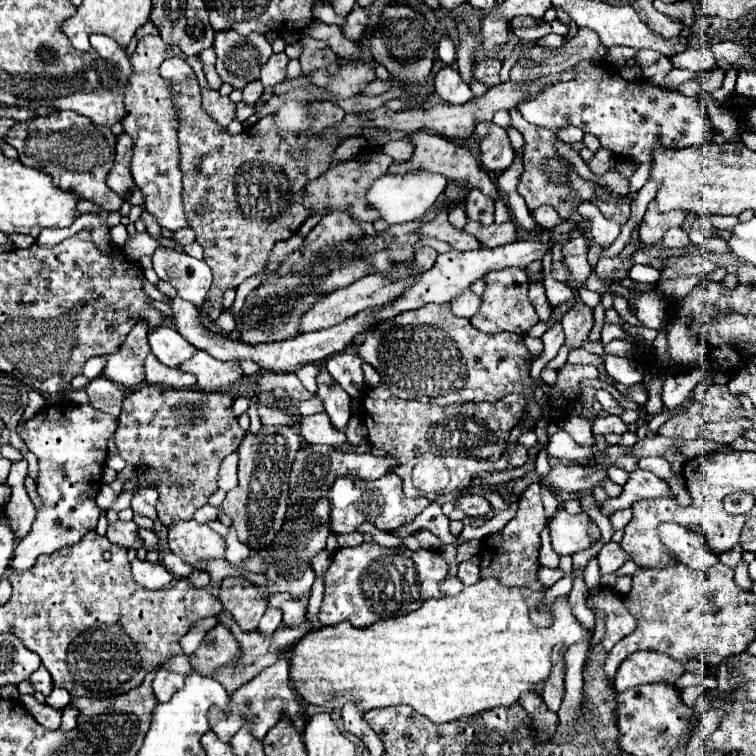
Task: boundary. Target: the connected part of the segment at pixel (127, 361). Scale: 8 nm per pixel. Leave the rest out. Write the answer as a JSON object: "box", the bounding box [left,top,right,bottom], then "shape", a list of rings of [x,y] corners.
{"box":[104,320,148,388],"shape":[[[140,320],[126,336],[126,342],[120,352],[106,356],[104,376],[124,388],[134,388],[144,382],[144,358],[148,354],[148,324]]]}

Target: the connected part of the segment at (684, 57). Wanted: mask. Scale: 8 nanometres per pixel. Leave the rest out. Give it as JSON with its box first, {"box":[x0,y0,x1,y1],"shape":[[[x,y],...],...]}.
{"box":[670,48,716,72],"shape":[[[686,48],[680,54],[670,56],[670,62],[676,68],[684,68],[684,70],[692,70],[692,72],[704,72],[704,70],[712,70],[716,66],[716,58],[710,50],[702,50],[702,48]]]}

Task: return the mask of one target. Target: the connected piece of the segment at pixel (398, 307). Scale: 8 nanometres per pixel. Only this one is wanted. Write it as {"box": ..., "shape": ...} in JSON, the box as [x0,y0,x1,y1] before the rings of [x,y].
{"box":[376,240,554,322],"shape":[[[548,240],[548,242],[514,242],[514,244],[506,244],[506,246],[498,246],[498,248],[482,248],[482,250],[472,250],[472,252],[452,250],[448,254],[440,254],[436,264],[424,276],[420,276],[414,286],[410,286],[402,296],[398,296],[396,300],[384,304],[382,310],[376,312],[376,320],[382,322],[382,320],[388,320],[388,318],[394,318],[400,312],[422,308],[424,304],[430,304],[430,302],[436,302],[436,304],[452,302],[458,292],[470,288],[470,284],[474,280],[482,278],[490,270],[502,270],[502,268],[508,268],[508,266],[526,268],[530,262],[542,260],[542,256],[552,246],[554,246],[552,240]]]}

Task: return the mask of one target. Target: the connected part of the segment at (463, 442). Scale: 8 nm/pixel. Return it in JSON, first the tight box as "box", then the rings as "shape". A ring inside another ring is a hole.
{"box":[364,384,524,464],"shape":[[[380,384],[374,390],[368,390],[364,396],[364,424],[368,428],[370,444],[374,448],[386,450],[400,464],[426,452],[446,456],[472,456],[476,460],[500,460],[512,428],[522,418],[524,406],[524,396],[508,394],[494,404],[470,402],[444,408],[416,400],[400,400],[384,384]]]}

